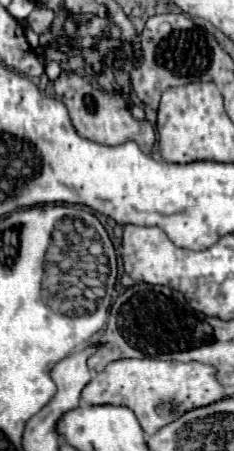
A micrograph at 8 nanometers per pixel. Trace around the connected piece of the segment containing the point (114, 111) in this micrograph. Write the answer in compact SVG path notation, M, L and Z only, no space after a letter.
M62 71L56 81L50 81L46 93L50 97L58 97L68 107L72 125L80 137L102 145L120 145L126 141L136 141L144 153L152 151L156 143L152 125L146 121L136 121L120 93L104 93L100 89L94 89L84 77L68 71Z

